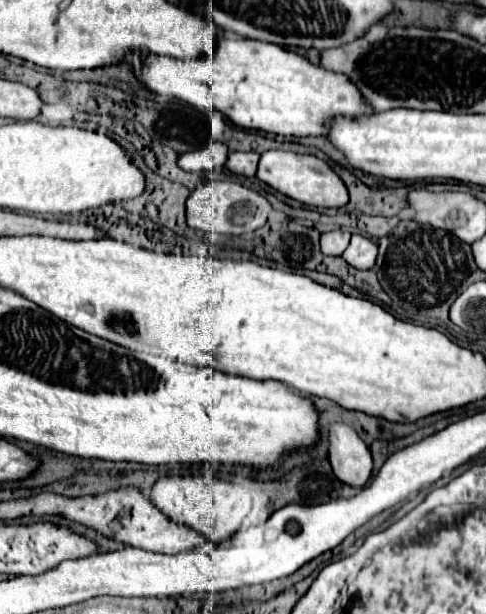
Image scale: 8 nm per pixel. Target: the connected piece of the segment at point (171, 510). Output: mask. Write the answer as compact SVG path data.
M165 475L159 477L153 485L151 503L155 503L173 521L189 525L191 529L203 533L207 539L219 543L229 539L251 511L251 491L217 475Z

